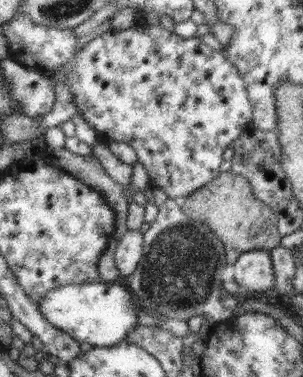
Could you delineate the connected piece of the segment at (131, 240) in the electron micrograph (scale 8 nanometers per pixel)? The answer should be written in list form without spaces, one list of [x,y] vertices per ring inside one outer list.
[[[126,230],[120,236],[118,247],[114,253],[116,268],[120,270],[120,278],[126,278],[138,267],[144,249],[144,234],[140,230]]]

